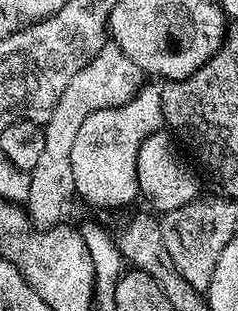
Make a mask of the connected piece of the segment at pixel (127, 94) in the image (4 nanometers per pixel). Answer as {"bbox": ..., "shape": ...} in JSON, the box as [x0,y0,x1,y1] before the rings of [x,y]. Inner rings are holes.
{"bbox":[27,42,145,226],"shape":[[[112,42],[104,46],[84,68],[73,76],[73,82],[69,82],[69,86],[65,88],[65,94],[61,94],[61,102],[57,102],[57,106],[46,117],[47,124],[42,125],[45,146],[41,149],[37,166],[33,166],[29,174],[31,181],[27,200],[35,208],[47,208],[46,223],[48,225],[54,226],[66,217],[63,215],[67,212],[67,203],[76,195],[70,151],[85,118],[94,111],[121,107],[122,104],[130,102],[139,94],[139,89],[144,84],[145,73],[142,69]]]}

